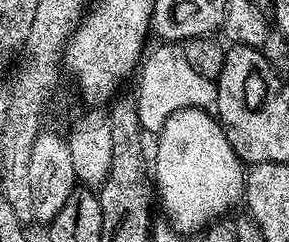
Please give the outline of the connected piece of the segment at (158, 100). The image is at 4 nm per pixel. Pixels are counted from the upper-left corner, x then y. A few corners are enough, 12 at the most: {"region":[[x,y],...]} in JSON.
{"region":[[158,43],[136,73],[143,130],[174,113],[210,111],[215,82],[178,43]]}

